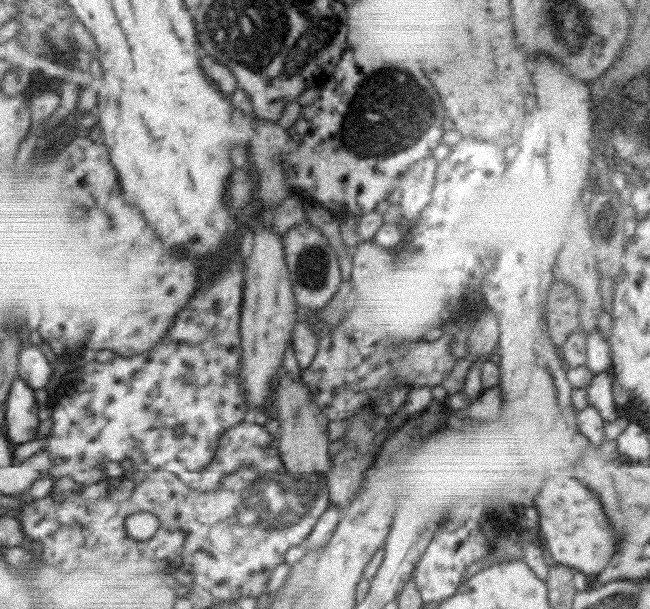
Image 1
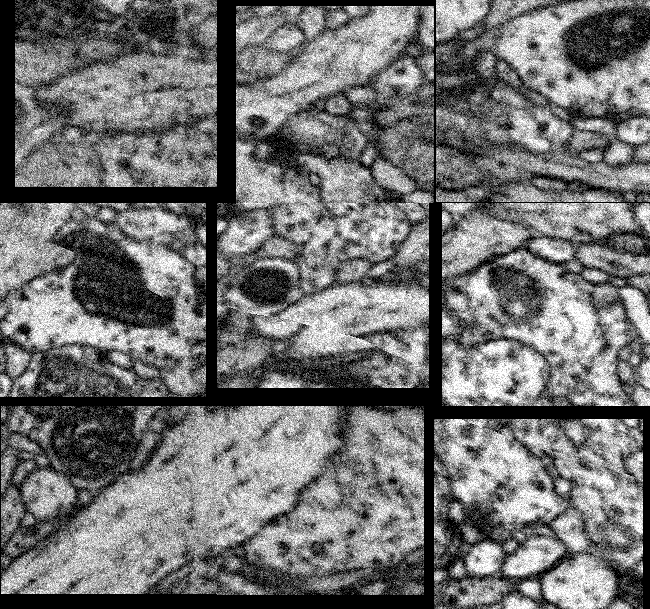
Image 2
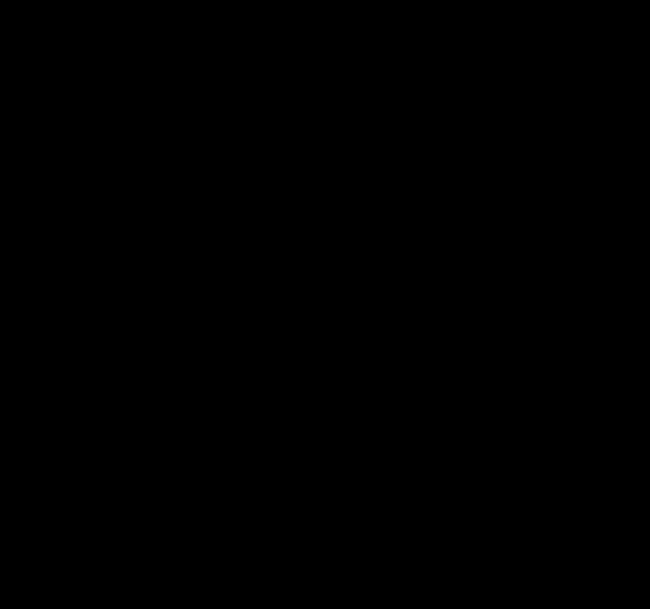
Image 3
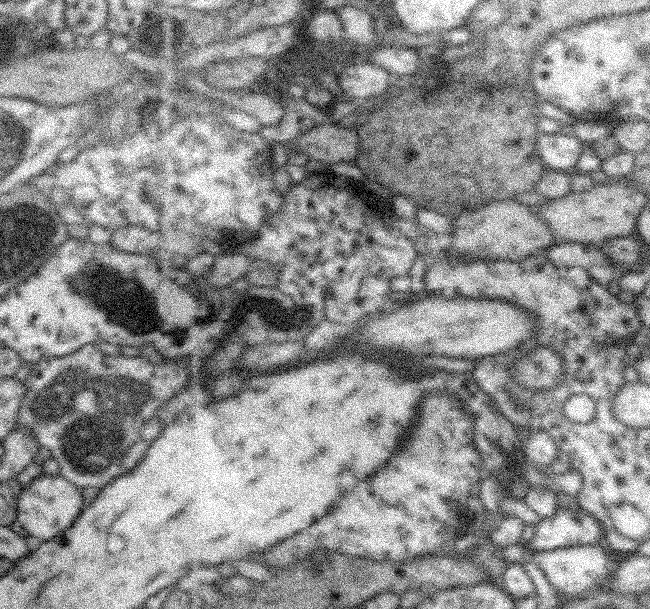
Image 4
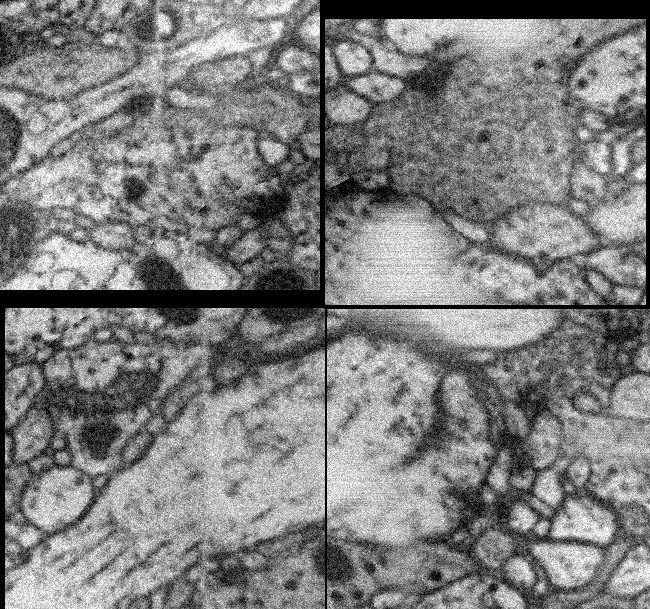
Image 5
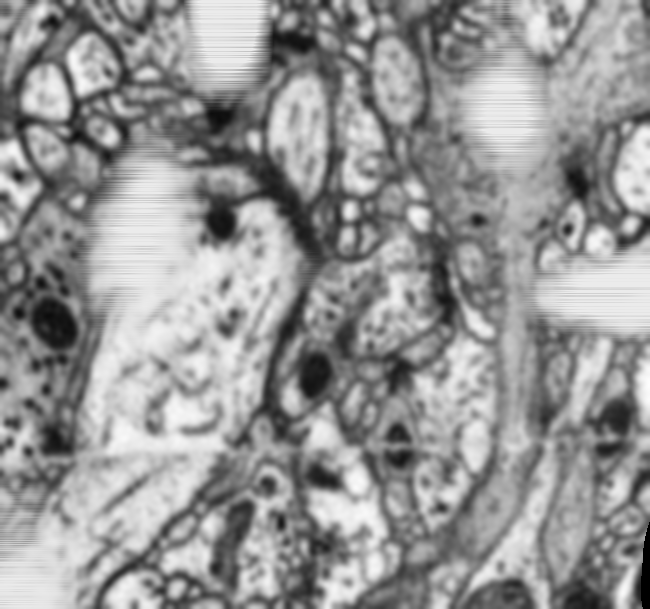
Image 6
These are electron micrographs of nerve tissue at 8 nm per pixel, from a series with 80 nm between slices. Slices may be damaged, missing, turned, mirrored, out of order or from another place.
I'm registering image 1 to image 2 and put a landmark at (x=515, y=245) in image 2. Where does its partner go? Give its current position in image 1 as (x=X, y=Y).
(x=332, y=506)

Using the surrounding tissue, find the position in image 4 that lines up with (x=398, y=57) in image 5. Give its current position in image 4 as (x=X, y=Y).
(x=407, y=27)

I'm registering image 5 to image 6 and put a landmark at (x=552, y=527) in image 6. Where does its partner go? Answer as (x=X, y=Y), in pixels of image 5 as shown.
(x=70, y=83)

